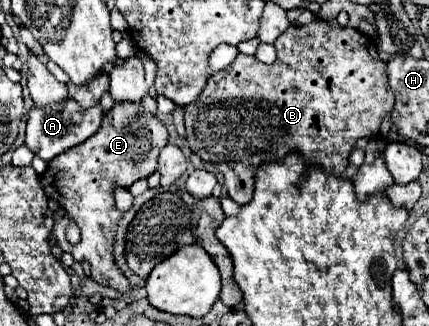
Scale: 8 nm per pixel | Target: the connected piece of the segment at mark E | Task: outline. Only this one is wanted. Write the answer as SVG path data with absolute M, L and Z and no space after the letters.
M119 102L109 112L105 112L101 128L91 138L55 156L51 162L47 162L47 170L39 176L47 198L57 202L59 208L65 210L65 214L71 214L71 218L81 230L81 242L69 244L65 238L69 218L55 218L51 246L61 246L61 250L69 252L77 262L89 262L91 278L103 286L115 288L123 296L129 296L133 286L123 276L113 258L115 232L123 216L115 208L113 190L115 186L129 188L133 182L151 176L157 170L157 156L167 144L167 138L167 130L157 118L157 114L147 112L143 104Z

